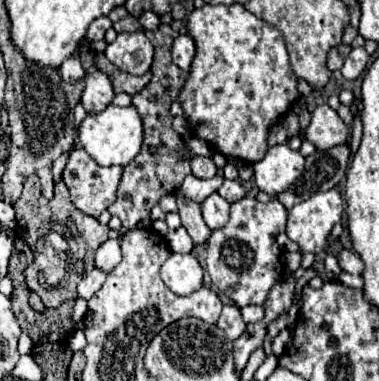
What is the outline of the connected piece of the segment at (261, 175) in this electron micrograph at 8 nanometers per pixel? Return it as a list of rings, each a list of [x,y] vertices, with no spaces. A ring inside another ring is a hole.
[[[286,144],[272,146],[266,156],[254,164],[254,182],[258,190],[276,198],[288,190],[304,170],[304,156]]]

